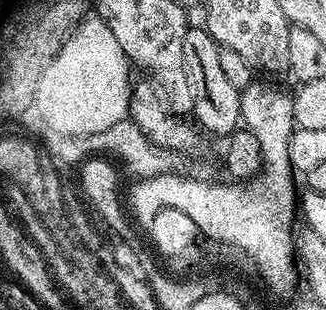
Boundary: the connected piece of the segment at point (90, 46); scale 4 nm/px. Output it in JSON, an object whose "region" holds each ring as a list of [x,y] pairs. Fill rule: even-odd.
{"region":[[[85,17],[71,31],[54,57],[49,59],[43,67],[32,99],[34,109],[36,108],[43,122],[55,135],[76,137],[104,132],[107,128],[129,117],[134,87],[132,81],[130,82],[130,70],[132,71],[132,66],[129,58],[117,43],[112,28],[108,27],[108,24],[100,17]]]}

